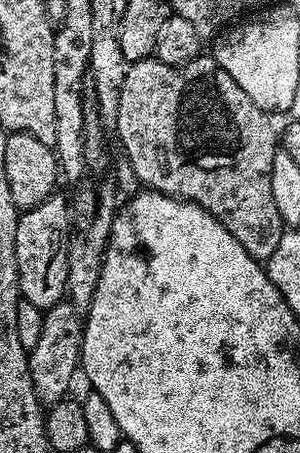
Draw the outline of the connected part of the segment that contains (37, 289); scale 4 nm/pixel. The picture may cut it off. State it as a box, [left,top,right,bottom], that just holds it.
[16,192,72,312]

